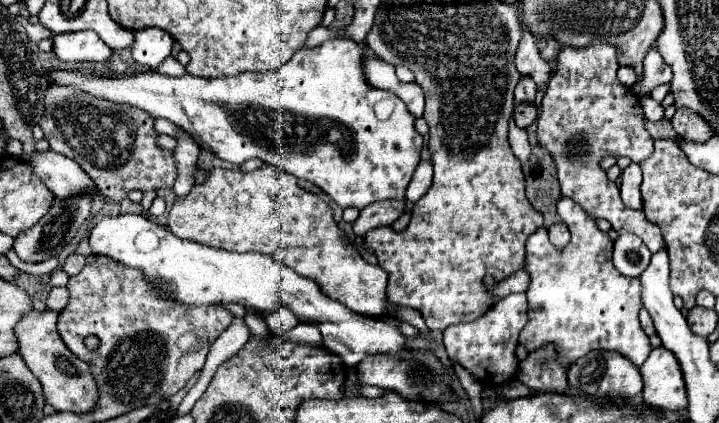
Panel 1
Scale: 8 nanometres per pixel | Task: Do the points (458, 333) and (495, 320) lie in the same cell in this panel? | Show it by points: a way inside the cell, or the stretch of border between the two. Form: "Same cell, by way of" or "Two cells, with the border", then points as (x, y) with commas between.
Same cell, by way of (486, 320)

